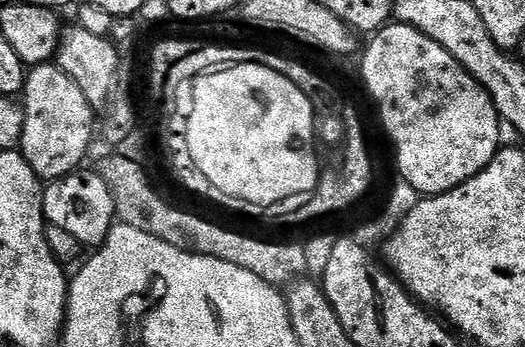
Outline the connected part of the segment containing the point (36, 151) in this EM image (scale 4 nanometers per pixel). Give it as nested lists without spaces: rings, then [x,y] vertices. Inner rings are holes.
[[[45,64],[34,66],[27,71],[24,79],[24,89],[22,91],[22,113],[24,116],[24,131],[20,137],[18,147],[23,154],[26,164],[34,168],[36,177],[41,180],[55,180],[65,178],[67,174],[75,174],[81,169],[84,157],[88,154],[88,149],[92,146],[92,134],[94,138],[94,122],[92,126],[92,115],[94,109],[82,96],[82,90],[66,72],[62,72],[59,65]]]

